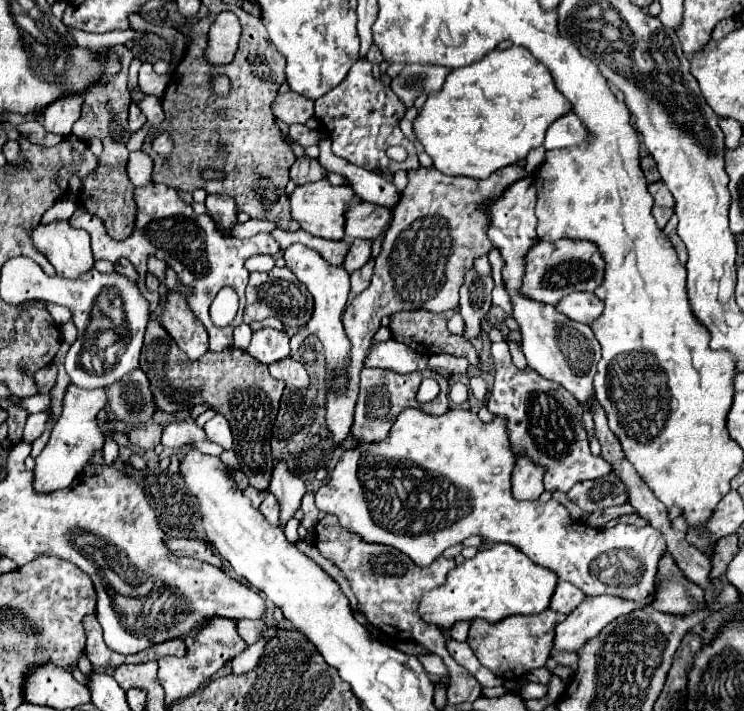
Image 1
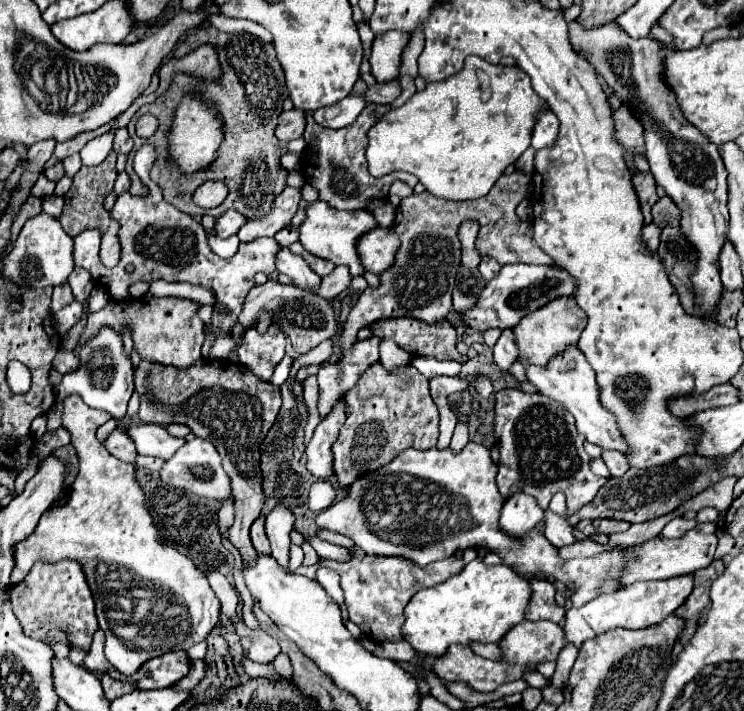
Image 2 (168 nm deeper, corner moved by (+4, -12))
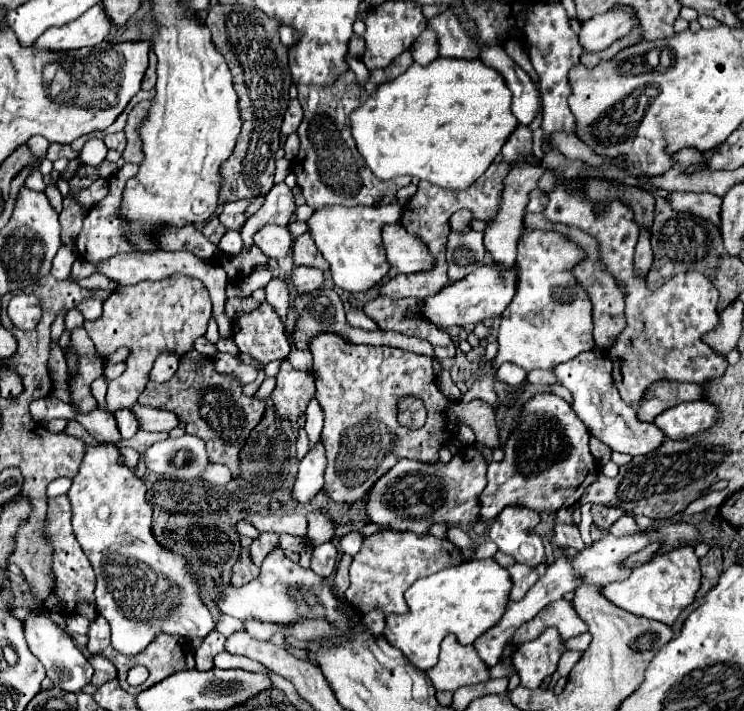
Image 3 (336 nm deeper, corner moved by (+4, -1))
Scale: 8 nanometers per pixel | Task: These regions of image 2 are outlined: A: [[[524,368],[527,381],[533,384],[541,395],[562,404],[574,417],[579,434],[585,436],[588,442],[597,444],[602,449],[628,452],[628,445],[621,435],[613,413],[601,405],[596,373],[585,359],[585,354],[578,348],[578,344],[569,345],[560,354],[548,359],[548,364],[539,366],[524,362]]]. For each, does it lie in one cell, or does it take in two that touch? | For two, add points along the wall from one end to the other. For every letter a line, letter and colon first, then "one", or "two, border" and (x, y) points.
A: one

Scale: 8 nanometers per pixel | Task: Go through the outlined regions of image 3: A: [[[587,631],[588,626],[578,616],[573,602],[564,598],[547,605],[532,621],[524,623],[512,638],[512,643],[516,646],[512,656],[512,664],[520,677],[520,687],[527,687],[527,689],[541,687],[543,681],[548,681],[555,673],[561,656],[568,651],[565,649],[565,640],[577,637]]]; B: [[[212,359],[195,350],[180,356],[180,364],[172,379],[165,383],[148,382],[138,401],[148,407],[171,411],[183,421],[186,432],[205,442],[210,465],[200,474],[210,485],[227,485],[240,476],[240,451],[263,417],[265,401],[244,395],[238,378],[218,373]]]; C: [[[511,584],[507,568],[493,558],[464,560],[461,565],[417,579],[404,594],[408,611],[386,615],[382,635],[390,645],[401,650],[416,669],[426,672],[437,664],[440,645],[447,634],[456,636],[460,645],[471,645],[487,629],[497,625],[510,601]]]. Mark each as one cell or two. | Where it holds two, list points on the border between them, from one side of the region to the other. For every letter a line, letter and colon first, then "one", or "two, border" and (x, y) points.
A: two, border (564, 640), (554, 627), (548, 626), (534, 638), (521, 642), (516, 646)
B: two, border (210, 464), (213, 462), (224, 464), (230, 470), (233, 477)
C: one

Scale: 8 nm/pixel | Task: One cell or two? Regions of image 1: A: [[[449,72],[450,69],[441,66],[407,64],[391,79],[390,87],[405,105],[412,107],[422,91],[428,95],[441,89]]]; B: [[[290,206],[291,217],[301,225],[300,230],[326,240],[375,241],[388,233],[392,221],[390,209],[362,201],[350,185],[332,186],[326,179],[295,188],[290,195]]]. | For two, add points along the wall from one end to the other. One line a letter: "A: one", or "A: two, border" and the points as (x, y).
A: one
B: two, border (361, 201), (353, 204), (345, 212), (345, 237)

